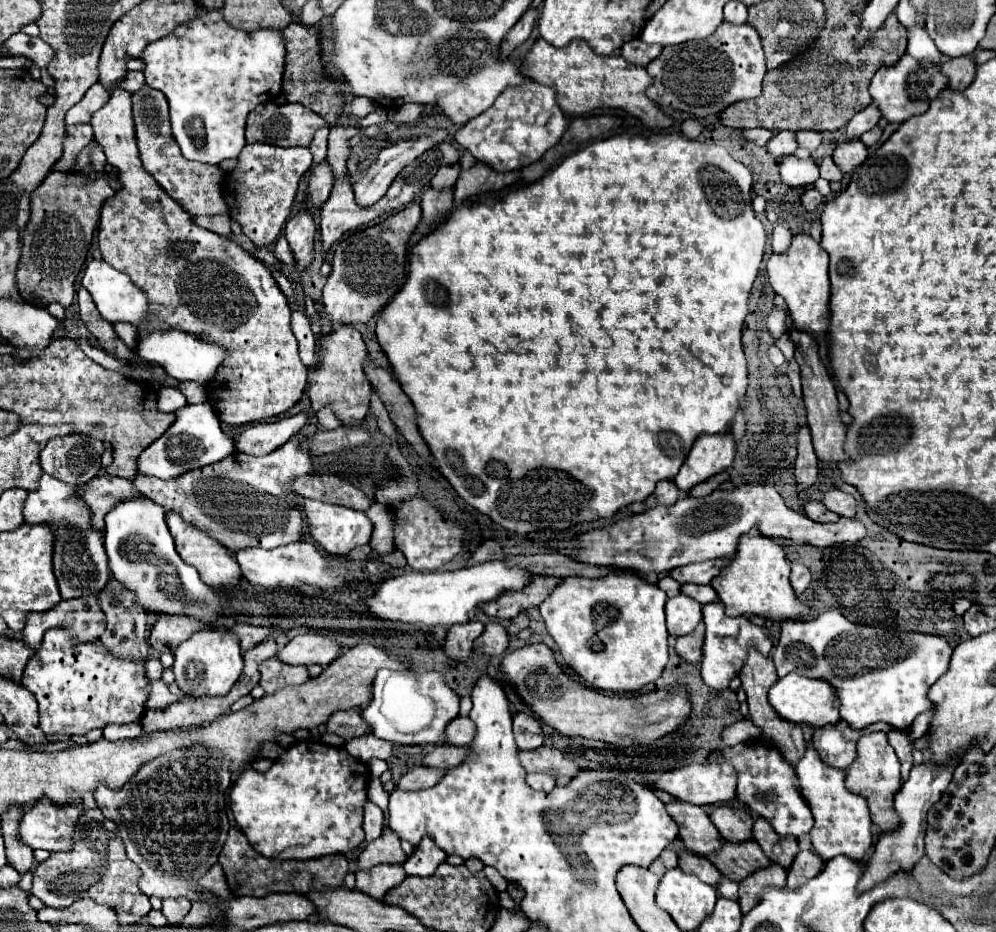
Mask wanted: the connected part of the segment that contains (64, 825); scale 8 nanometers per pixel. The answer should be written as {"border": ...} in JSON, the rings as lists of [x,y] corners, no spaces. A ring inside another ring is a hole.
{"border":[[[70,794],[68,804],[54,804],[50,798],[40,798],[32,808],[24,812],[24,818],[20,822],[20,840],[26,842],[32,850],[42,848],[48,852],[70,852],[72,850],[72,832],[78,824],[78,818],[84,814],[84,800],[78,794]]]}

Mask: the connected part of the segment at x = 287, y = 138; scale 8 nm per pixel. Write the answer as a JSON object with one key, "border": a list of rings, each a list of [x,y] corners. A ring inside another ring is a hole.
{"border":[[[272,102],[266,104],[258,104],[256,110],[248,116],[248,124],[246,124],[246,142],[254,144],[254,142],[264,142],[264,144],[272,144],[282,148],[294,146],[308,146],[312,142],[314,132],[324,124],[324,120],[314,114],[310,108],[302,106],[302,104],[284,104],[284,106],[276,106]]]}

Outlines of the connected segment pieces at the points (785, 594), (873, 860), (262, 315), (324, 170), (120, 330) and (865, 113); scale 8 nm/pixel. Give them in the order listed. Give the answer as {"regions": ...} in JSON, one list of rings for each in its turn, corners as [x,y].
{"regions":[[[[758,528],[742,534],[736,554],[730,564],[710,582],[716,590],[718,598],[724,602],[728,616],[764,616],[772,620],[796,620],[806,618],[808,608],[796,598],[790,586],[790,562],[782,554],[784,548],[776,544],[772,538],[760,534]]],[[[926,762],[926,764],[918,764],[910,770],[910,776],[906,780],[906,784],[900,788],[900,792],[896,794],[894,800],[894,808],[898,812],[898,816],[902,818],[900,828],[894,832],[886,832],[880,836],[874,854],[868,858],[864,874],[858,882],[858,892],[866,892],[872,890],[874,886],[882,884],[884,880],[888,880],[892,874],[896,872],[910,872],[914,868],[914,864],[924,856],[924,832],[926,832],[926,814],[930,810],[930,806],[934,806],[942,792],[946,790],[946,786],[952,780],[954,768],[958,766],[958,762],[950,762],[948,766],[934,766],[934,762]]],[[[114,88],[108,104],[92,118],[94,140],[102,146],[108,164],[116,166],[122,188],[116,190],[102,206],[100,216],[100,252],[102,258],[126,272],[148,298],[146,328],[152,330],[184,330],[200,340],[210,340],[226,350],[226,360],[218,366],[214,378],[204,386],[212,400],[218,418],[230,426],[258,422],[290,410],[306,390],[308,368],[300,362],[298,342],[290,328],[290,304],[264,262],[256,260],[242,246],[226,236],[218,236],[202,226],[196,226],[192,216],[174,202],[166,190],[144,170],[132,122],[132,96],[126,90]]],[[[322,160],[314,168],[310,168],[310,174],[306,178],[306,184],[308,184],[306,200],[312,202],[314,206],[322,206],[328,200],[334,188],[334,182],[336,182],[336,176],[332,172],[332,166],[326,160]]],[[[118,322],[118,324],[114,324],[114,330],[116,330],[116,334],[120,336],[120,340],[122,340],[128,348],[134,348],[134,344],[137,342],[137,330],[132,324]]],[[[872,102],[870,106],[866,106],[862,112],[858,112],[846,126],[846,138],[848,140],[856,140],[858,136],[862,136],[866,130],[870,130],[872,126],[876,126],[880,122],[880,110],[878,106]]]]}

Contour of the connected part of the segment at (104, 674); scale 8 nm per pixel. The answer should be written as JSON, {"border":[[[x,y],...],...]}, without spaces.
{"border":[[[52,628],[44,634],[40,648],[34,652],[30,662],[26,664],[22,684],[36,696],[40,704],[40,730],[44,734],[84,734],[94,728],[104,728],[108,724],[126,724],[142,718],[146,710],[146,700],[150,698],[150,682],[146,676],[144,662],[138,664],[134,660],[124,660],[108,652],[100,640],[76,644],[66,628]]]}

